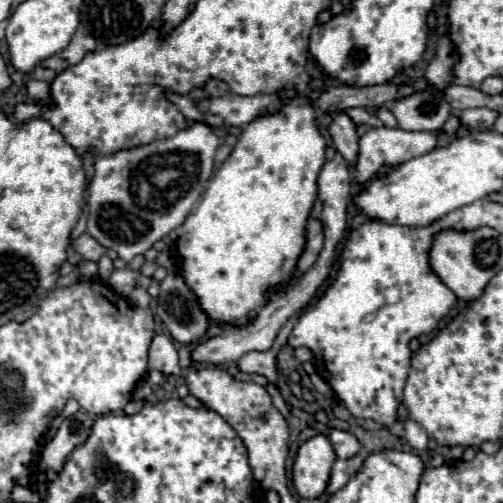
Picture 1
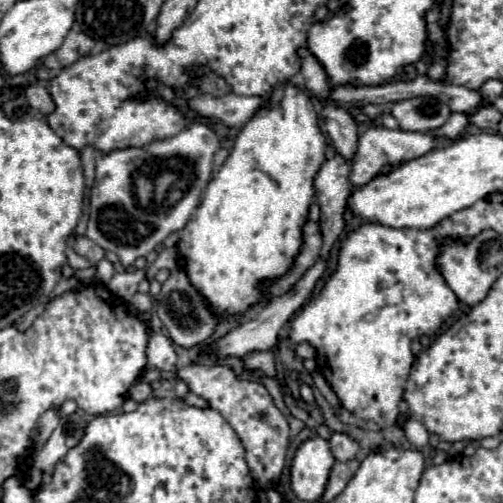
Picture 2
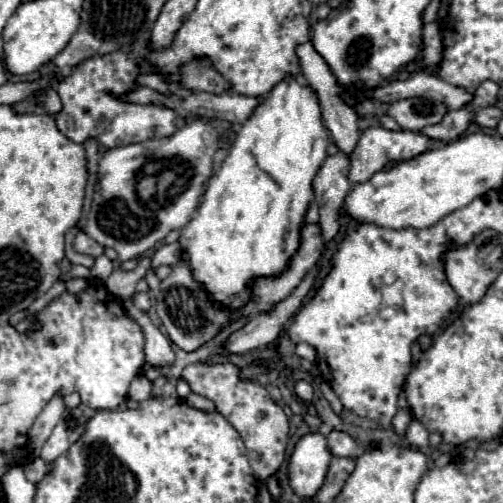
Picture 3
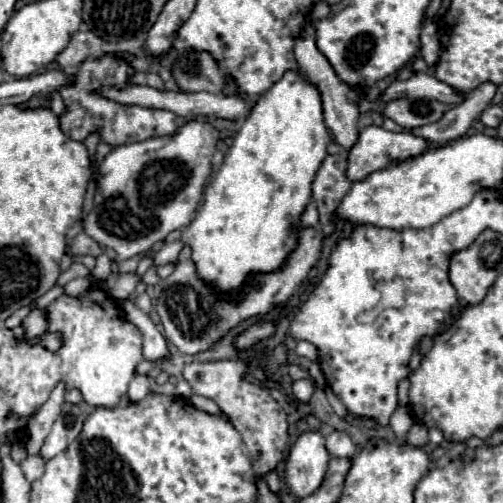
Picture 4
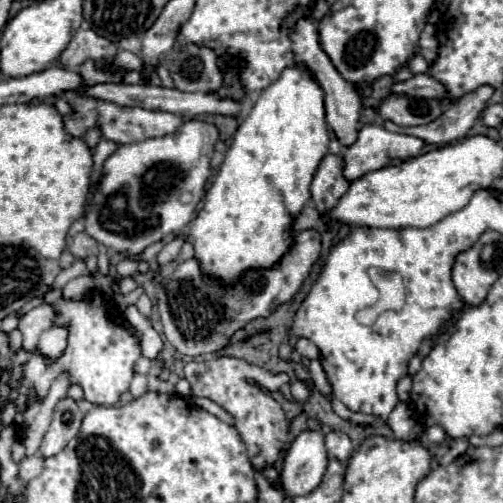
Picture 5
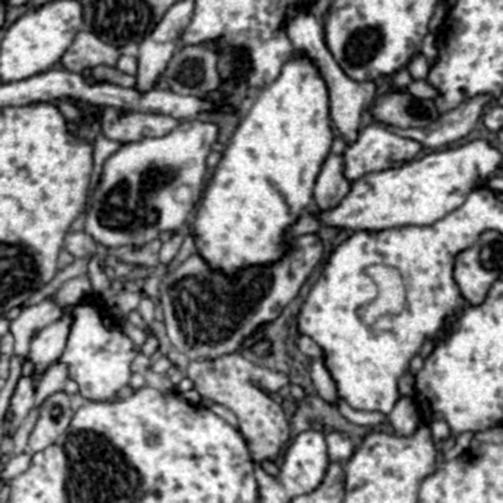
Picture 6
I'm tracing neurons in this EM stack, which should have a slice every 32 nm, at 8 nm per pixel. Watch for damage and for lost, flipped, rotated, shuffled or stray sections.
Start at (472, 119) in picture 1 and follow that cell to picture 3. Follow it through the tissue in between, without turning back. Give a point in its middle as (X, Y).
(490, 117)

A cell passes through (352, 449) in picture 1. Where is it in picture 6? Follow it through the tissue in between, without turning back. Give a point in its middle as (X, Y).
(340, 447)

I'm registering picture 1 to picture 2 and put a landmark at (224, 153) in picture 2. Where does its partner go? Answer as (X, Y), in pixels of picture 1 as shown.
(225, 151)

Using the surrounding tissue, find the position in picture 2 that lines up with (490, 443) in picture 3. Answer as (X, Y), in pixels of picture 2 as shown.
(490, 440)

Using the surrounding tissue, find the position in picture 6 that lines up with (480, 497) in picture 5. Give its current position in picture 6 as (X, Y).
(483, 494)

